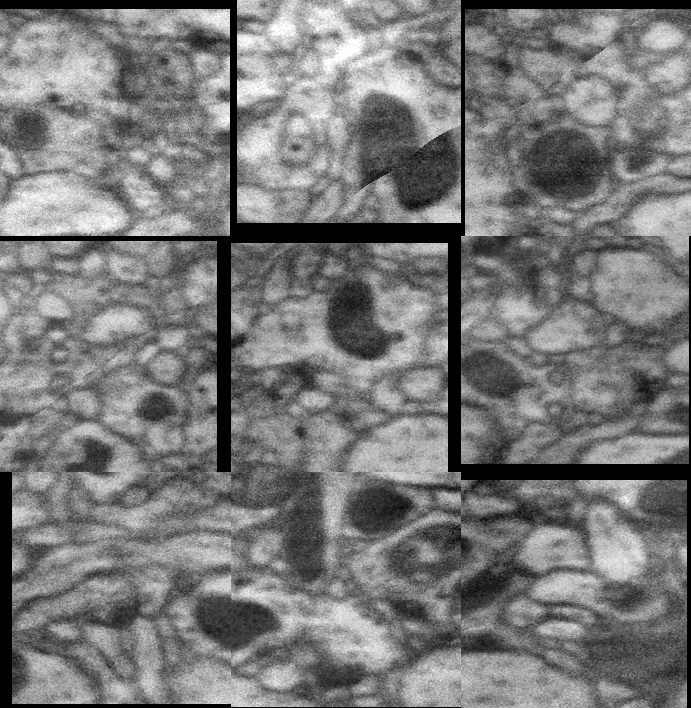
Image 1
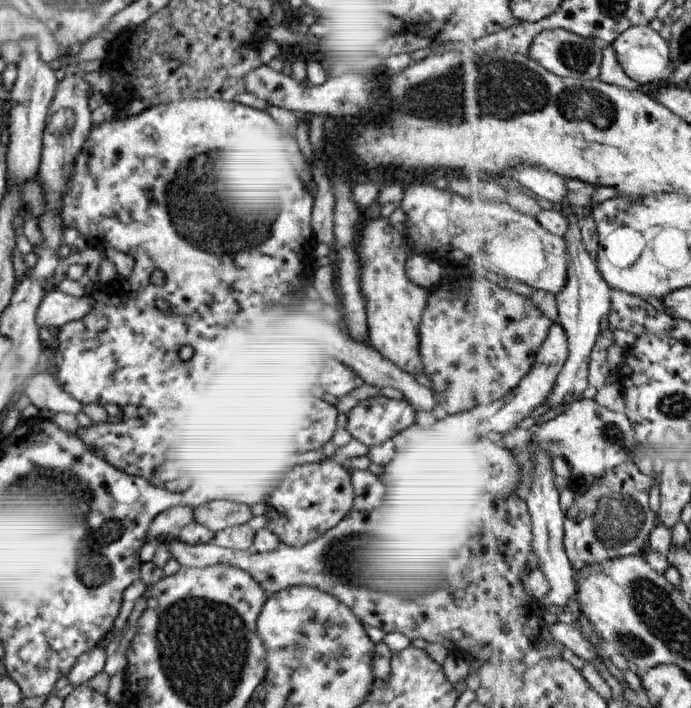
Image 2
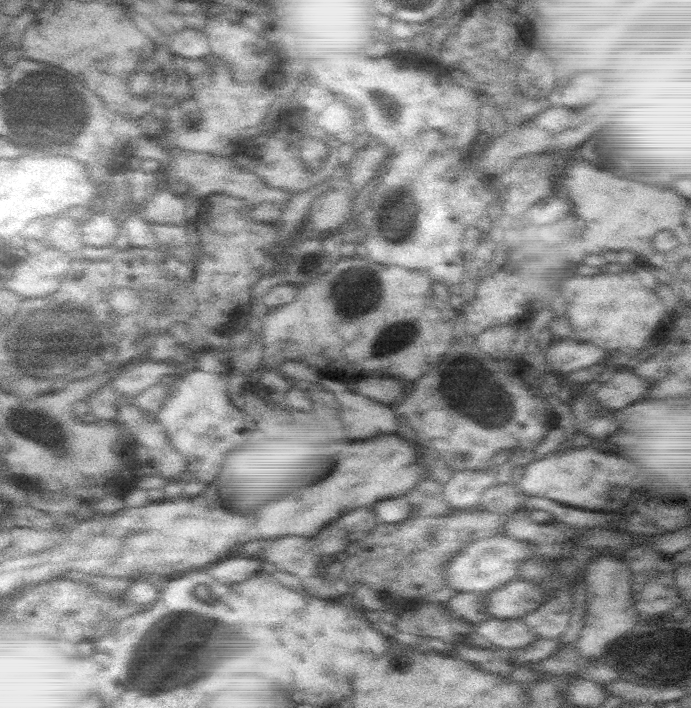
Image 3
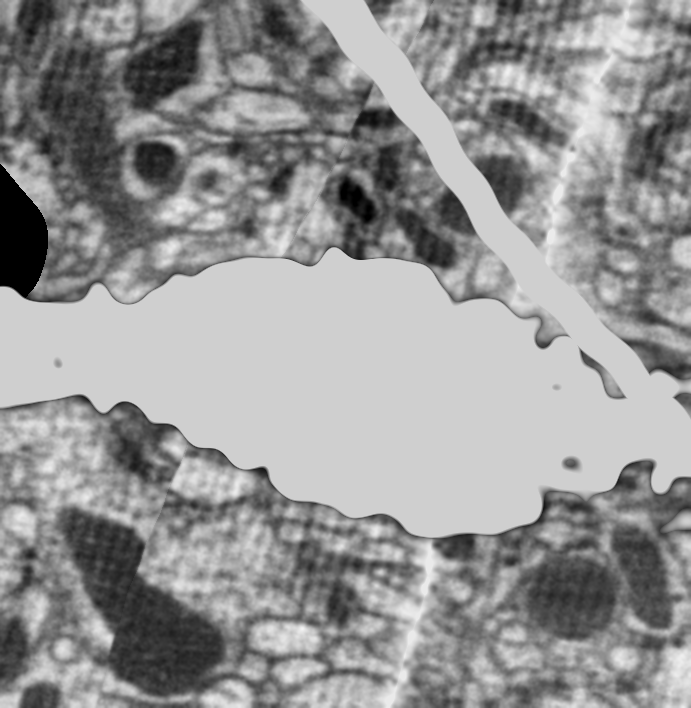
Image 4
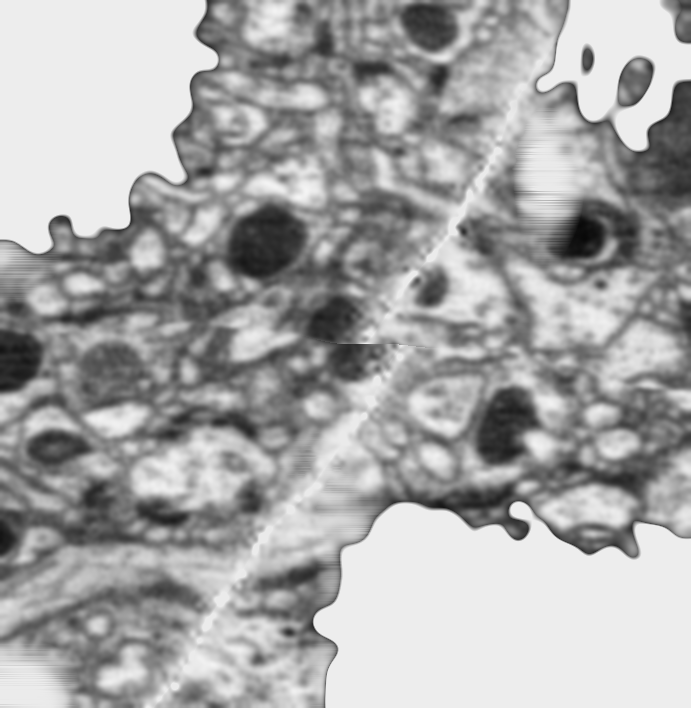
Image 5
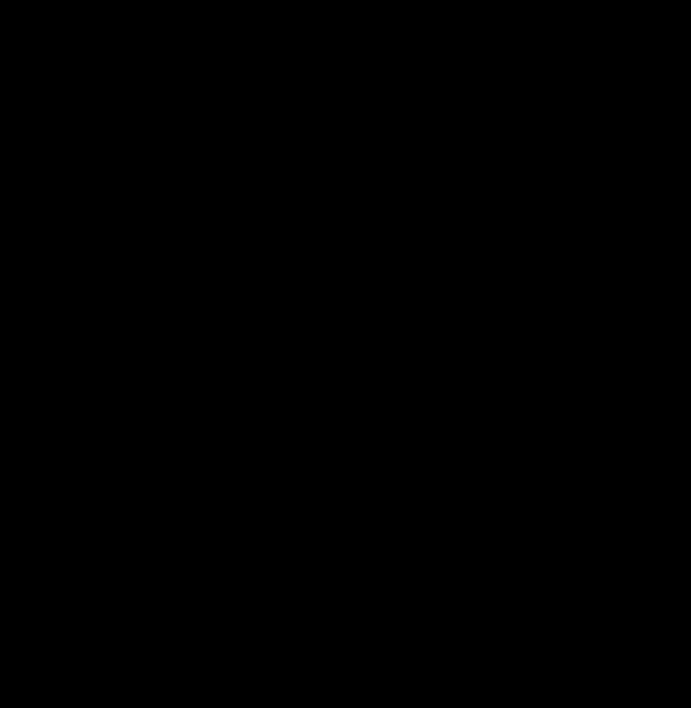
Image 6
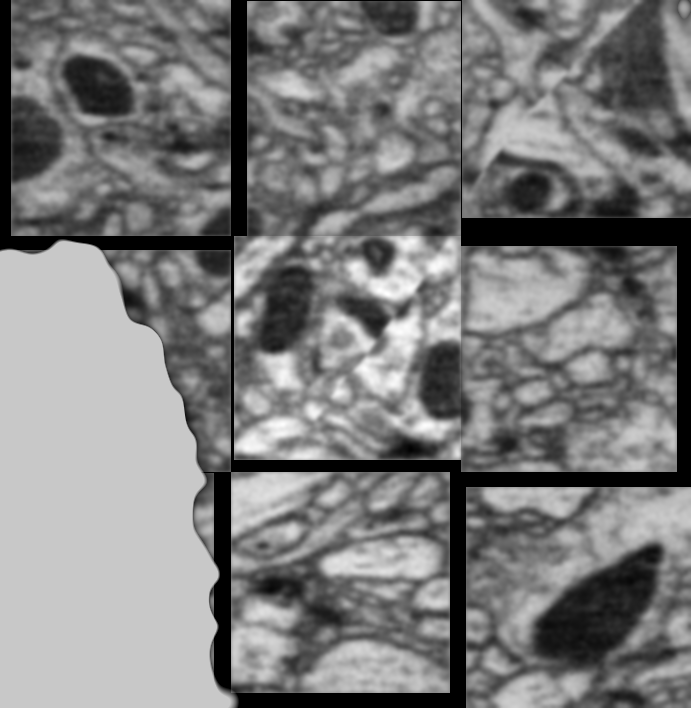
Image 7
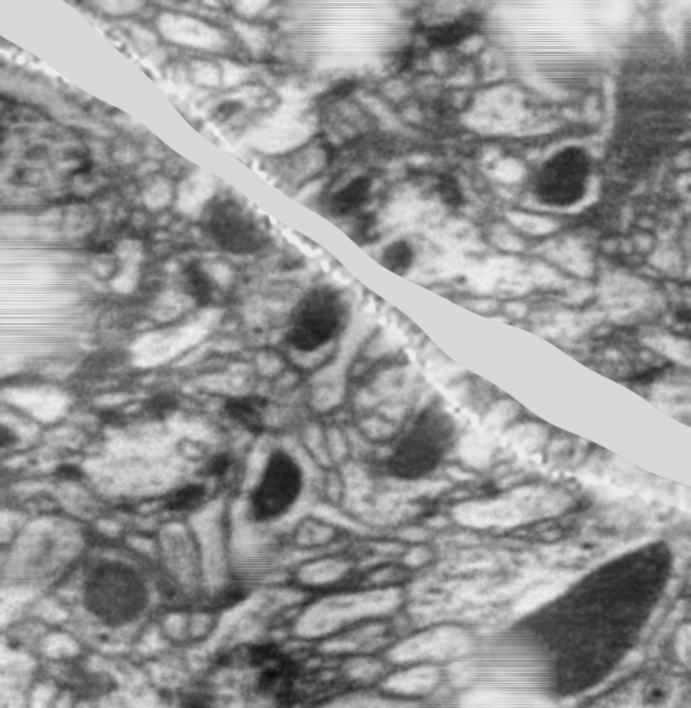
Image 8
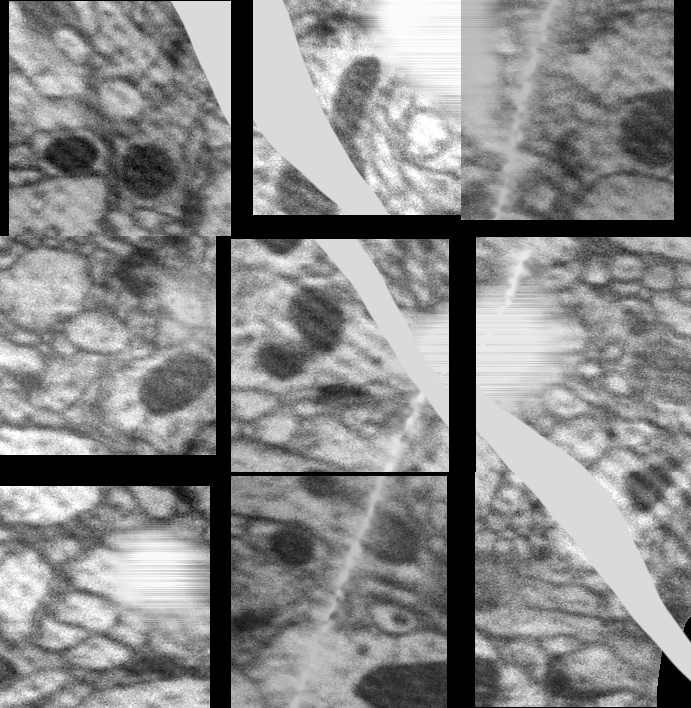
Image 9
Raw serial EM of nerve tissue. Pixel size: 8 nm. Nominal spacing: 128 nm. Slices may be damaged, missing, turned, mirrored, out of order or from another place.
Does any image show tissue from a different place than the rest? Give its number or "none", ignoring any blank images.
2

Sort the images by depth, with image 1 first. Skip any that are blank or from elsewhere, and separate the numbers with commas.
1, 9, 3, 7, 5, 8, 4

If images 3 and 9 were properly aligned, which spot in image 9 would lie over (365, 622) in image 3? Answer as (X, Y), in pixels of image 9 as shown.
(274, 638)

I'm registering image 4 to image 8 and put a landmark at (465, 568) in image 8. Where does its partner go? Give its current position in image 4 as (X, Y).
(231, 546)

